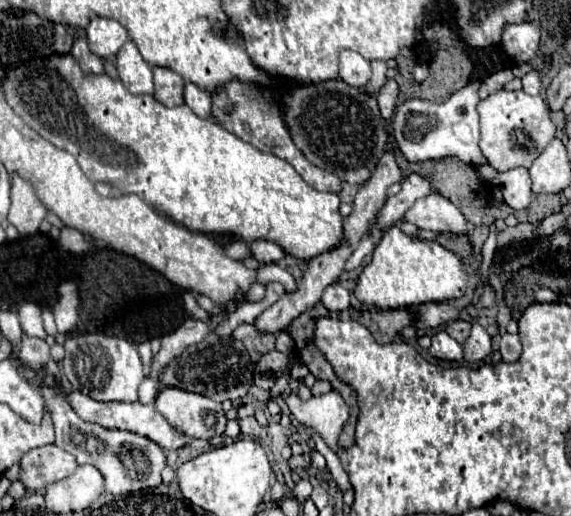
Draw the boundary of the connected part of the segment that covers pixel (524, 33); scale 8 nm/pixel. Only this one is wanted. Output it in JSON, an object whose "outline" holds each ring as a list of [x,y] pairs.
{"outline":[[[527,19],[521,23],[505,25],[501,45],[509,57],[513,57],[517,63],[523,63],[535,57],[539,41],[541,41],[541,27],[535,21]]]}

